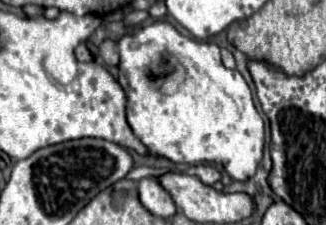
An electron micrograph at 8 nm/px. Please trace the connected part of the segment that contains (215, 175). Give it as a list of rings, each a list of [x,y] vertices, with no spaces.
[[[197,164],[197,166],[189,166],[187,174],[197,176],[203,184],[213,184],[213,182],[217,182],[217,180],[221,178],[219,170],[217,170],[215,166],[211,166],[211,164]]]

